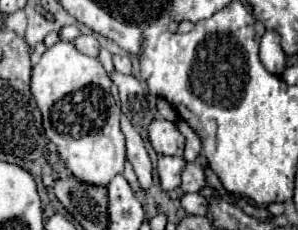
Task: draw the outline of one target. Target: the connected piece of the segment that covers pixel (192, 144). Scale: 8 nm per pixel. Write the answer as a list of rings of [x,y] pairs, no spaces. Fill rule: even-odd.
[[[179,119],[177,121],[177,127],[179,127],[179,131],[185,135],[185,139],[187,139],[187,145],[185,145],[185,161],[197,161],[197,157],[201,155],[201,139],[197,137],[197,131],[187,123],[187,121],[183,121],[183,119]]]

